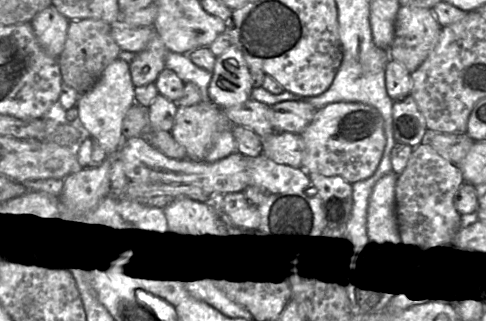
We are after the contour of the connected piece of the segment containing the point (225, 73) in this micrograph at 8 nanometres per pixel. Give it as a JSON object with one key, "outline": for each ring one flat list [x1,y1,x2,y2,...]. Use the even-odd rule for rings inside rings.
{"outline":[[233,44,217,58,209,86,209,98,220,109,244,103,254,89,243,53]]}

